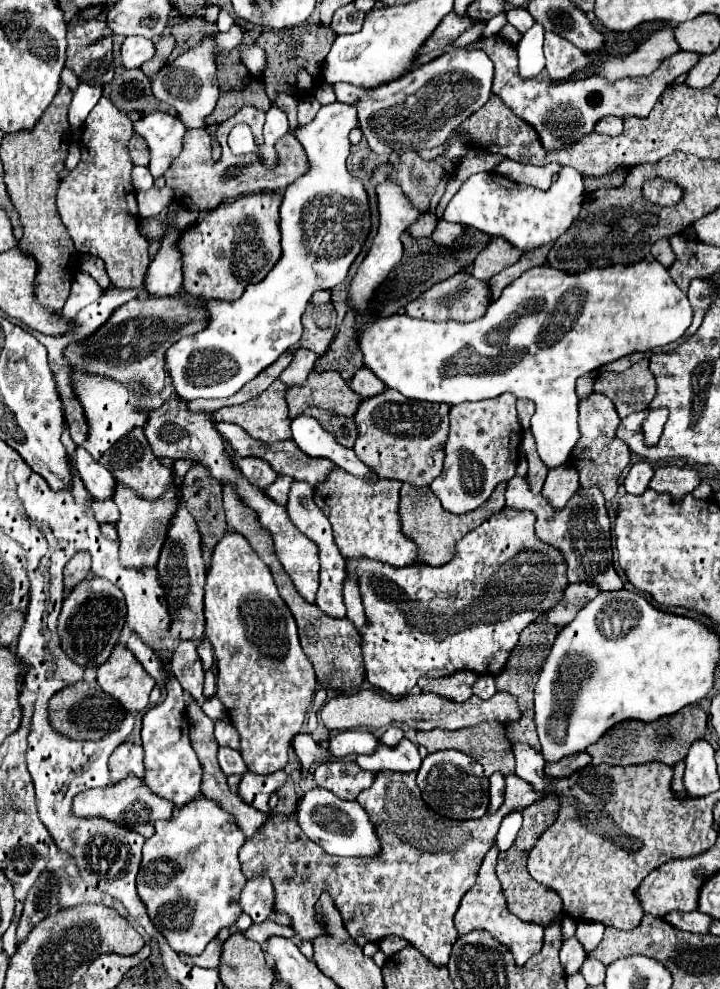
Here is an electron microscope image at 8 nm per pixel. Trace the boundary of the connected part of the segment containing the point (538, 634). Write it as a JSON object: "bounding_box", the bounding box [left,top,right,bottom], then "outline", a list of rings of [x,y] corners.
{"bounding_box":[495,619,559,705],"outline":[[[545,619],[535,621],[529,627],[525,627],[521,631],[519,643],[511,651],[511,657],[509,657],[505,669],[499,675],[495,675],[497,691],[505,691],[505,693],[515,695],[519,705],[533,705],[533,691],[535,691],[539,673],[541,673],[541,661],[547,659],[547,655],[549,655],[549,651],[553,647],[553,641],[557,637],[557,631],[559,631],[557,627],[545,627]]]}

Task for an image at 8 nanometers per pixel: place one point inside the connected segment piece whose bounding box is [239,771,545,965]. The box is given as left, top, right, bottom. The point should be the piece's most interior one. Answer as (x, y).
(427, 863)

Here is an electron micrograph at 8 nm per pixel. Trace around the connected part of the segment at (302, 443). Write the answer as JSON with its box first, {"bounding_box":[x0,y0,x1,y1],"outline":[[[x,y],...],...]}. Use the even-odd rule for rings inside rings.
{"bounding_box":[291,415,379,483],"outline":[[[307,415],[295,417],[291,423],[291,433],[293,433],[293,441],[297,443],[297,447],[309,457],[327,457],[333,463],[337,463],[341,469],[345,469],[347,473],[359,475],[363,479],[367,477],[369,483],[379,479],[365,463],[357,459],[357,455],[351,449],[339,447],[333,435],[321,429],[321,425],[313,417],[307,417]]]}

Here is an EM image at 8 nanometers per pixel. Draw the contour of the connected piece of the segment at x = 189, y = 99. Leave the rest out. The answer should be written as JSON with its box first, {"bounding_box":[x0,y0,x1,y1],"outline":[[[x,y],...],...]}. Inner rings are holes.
{"bounding_box":[151,23,245,129],"outline":[[[233,23],[233,27],[229,31],[219,31],[215,35],[205,35],[201,39],[199,45],[195,45],[193,49],[181,53],[173,63],[165,65],[151,81],[151,89],[153,95],[163,101],[169,103],[171,107],[177,109],[179,119],[189,127],[189,129],[199,129],[205,127],[205,117],[213,113],[217,99],[219,99],[219,87],[217,87],[217,49],[225,51],[225,49],[235,49],[241,45],[245,35],[245,29],[239,23]]]}

